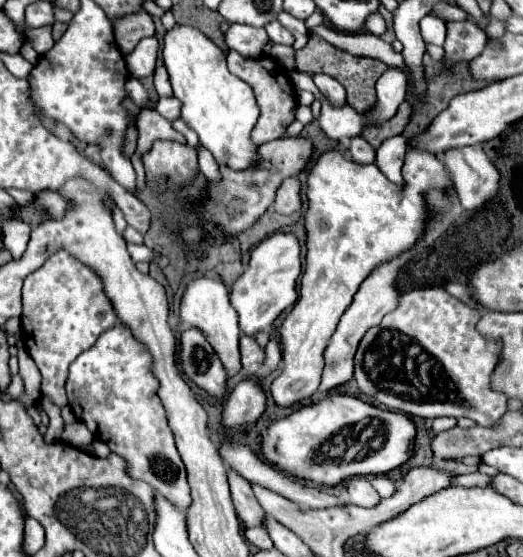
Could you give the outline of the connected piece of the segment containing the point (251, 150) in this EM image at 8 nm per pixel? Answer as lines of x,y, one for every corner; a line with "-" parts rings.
175,25
163,37
163,61
173,95
183,103
181,117
199,135
199,141
213,153
215,161
233,169
243,169
257,163
267,167
267,163
259,161
257,145
249,139
249,133
259,119
253,89
229,71
223,49
197,27

